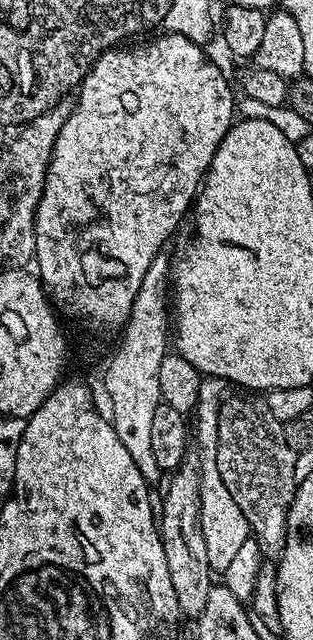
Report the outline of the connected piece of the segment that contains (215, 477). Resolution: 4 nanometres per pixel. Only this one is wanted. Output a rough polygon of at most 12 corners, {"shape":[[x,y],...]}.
{"shape":[[201,378],[194,441],[201,534],[218,575],[250,525],[216,462],[227,382]]}

